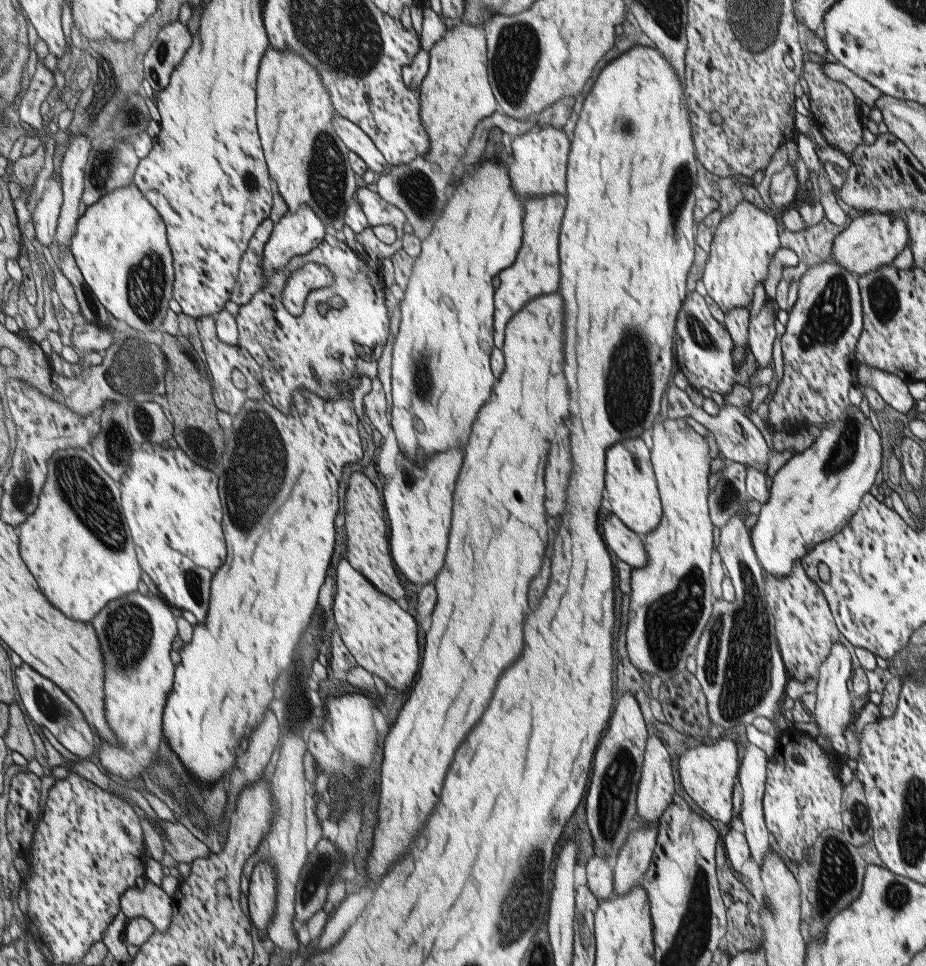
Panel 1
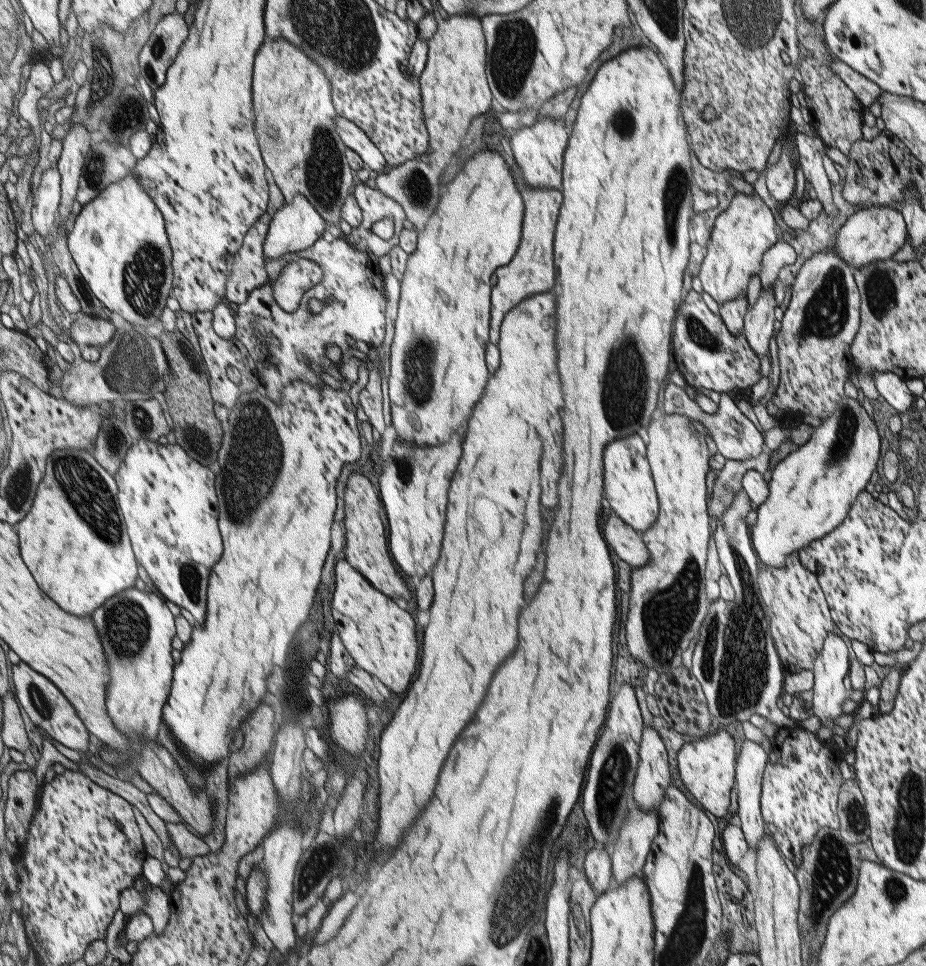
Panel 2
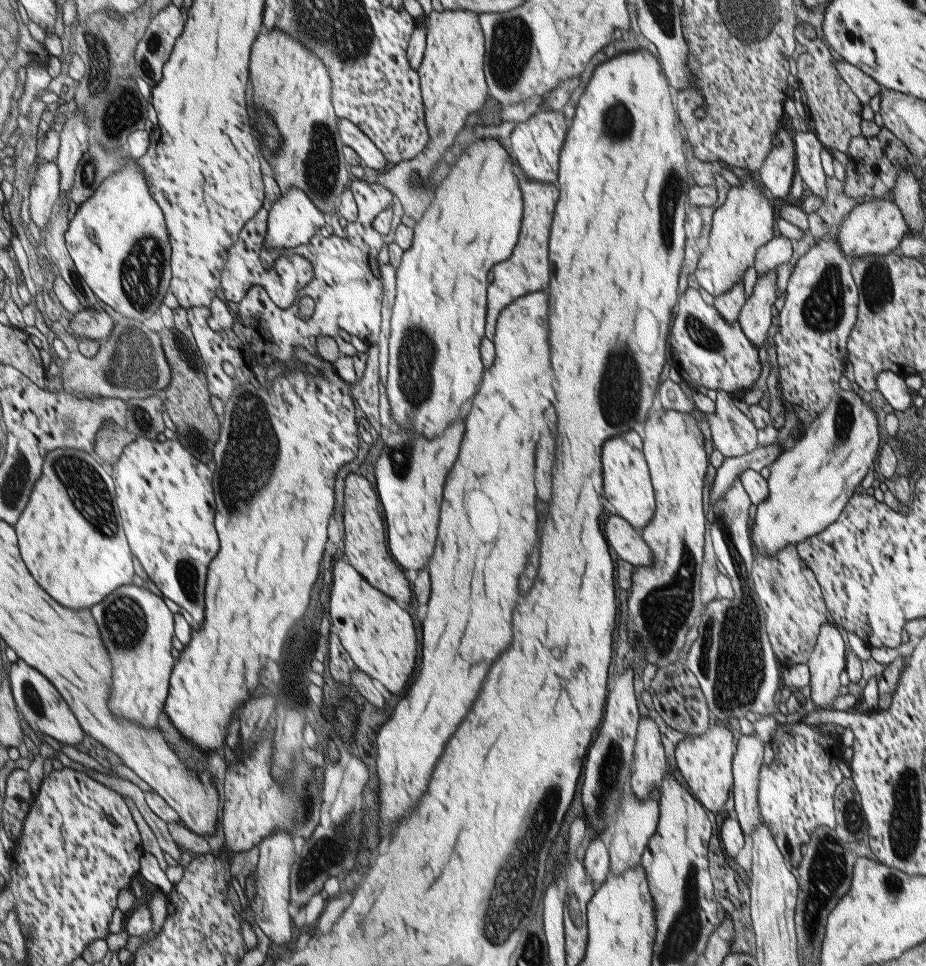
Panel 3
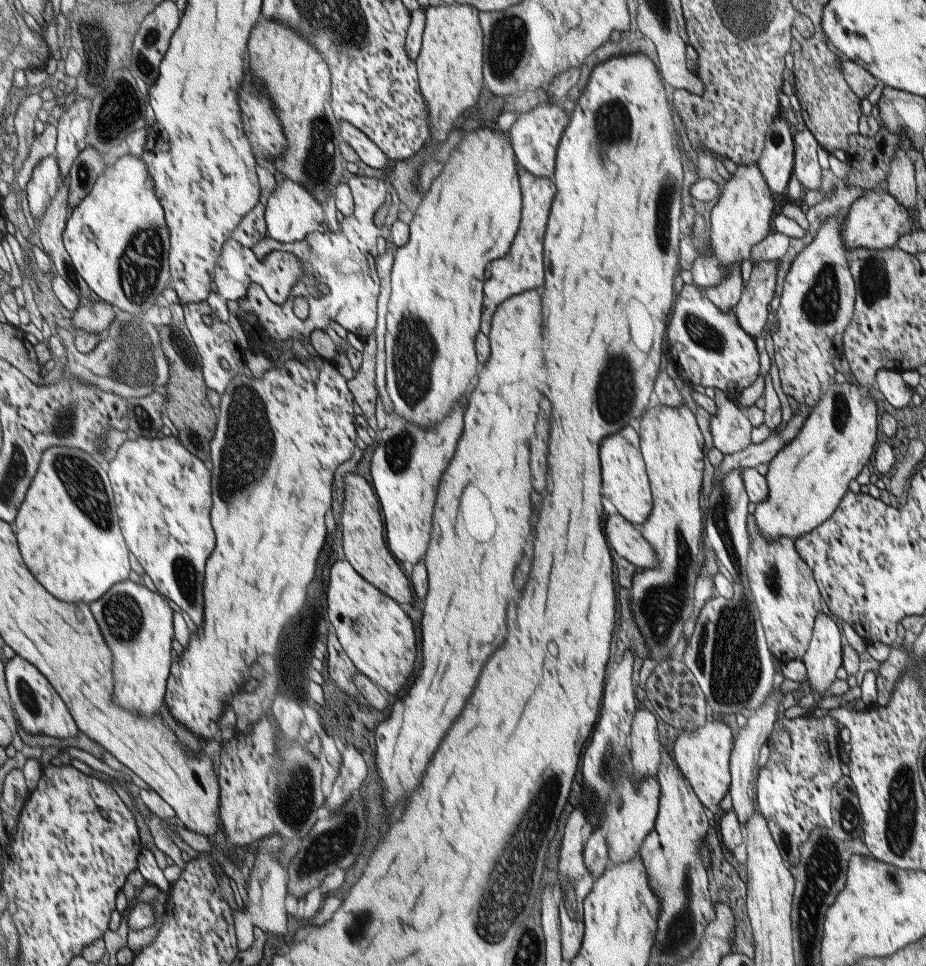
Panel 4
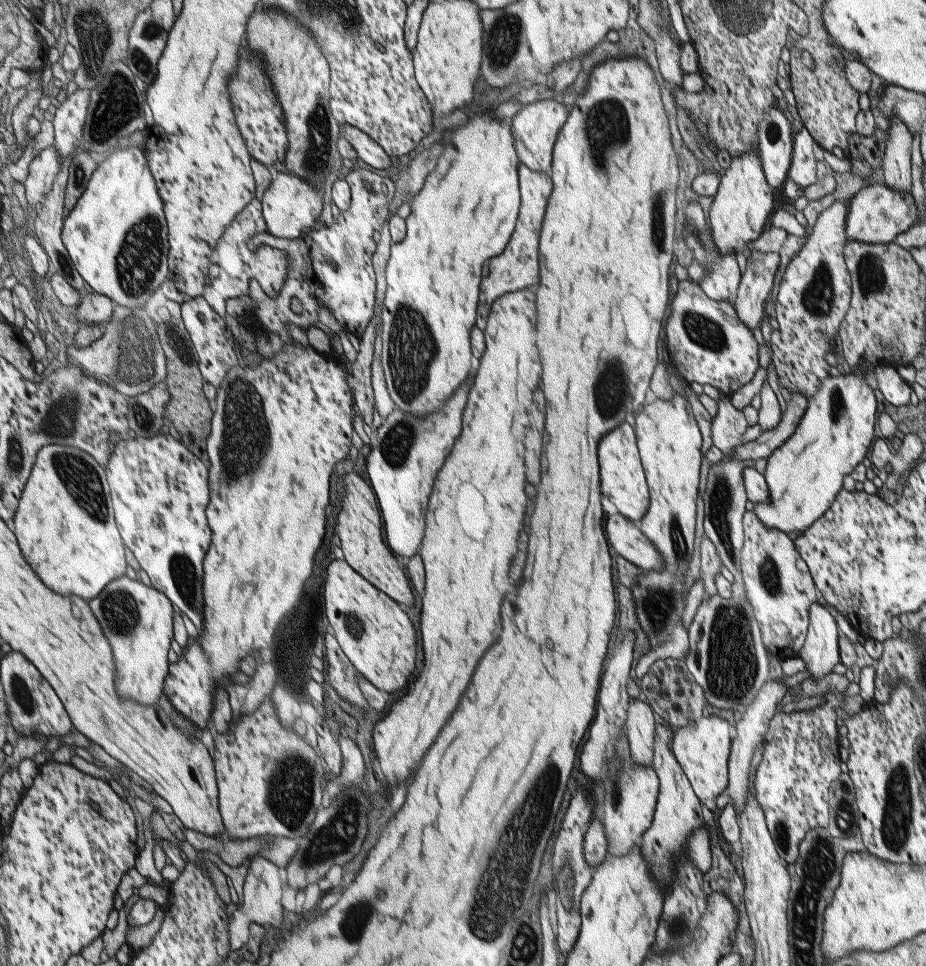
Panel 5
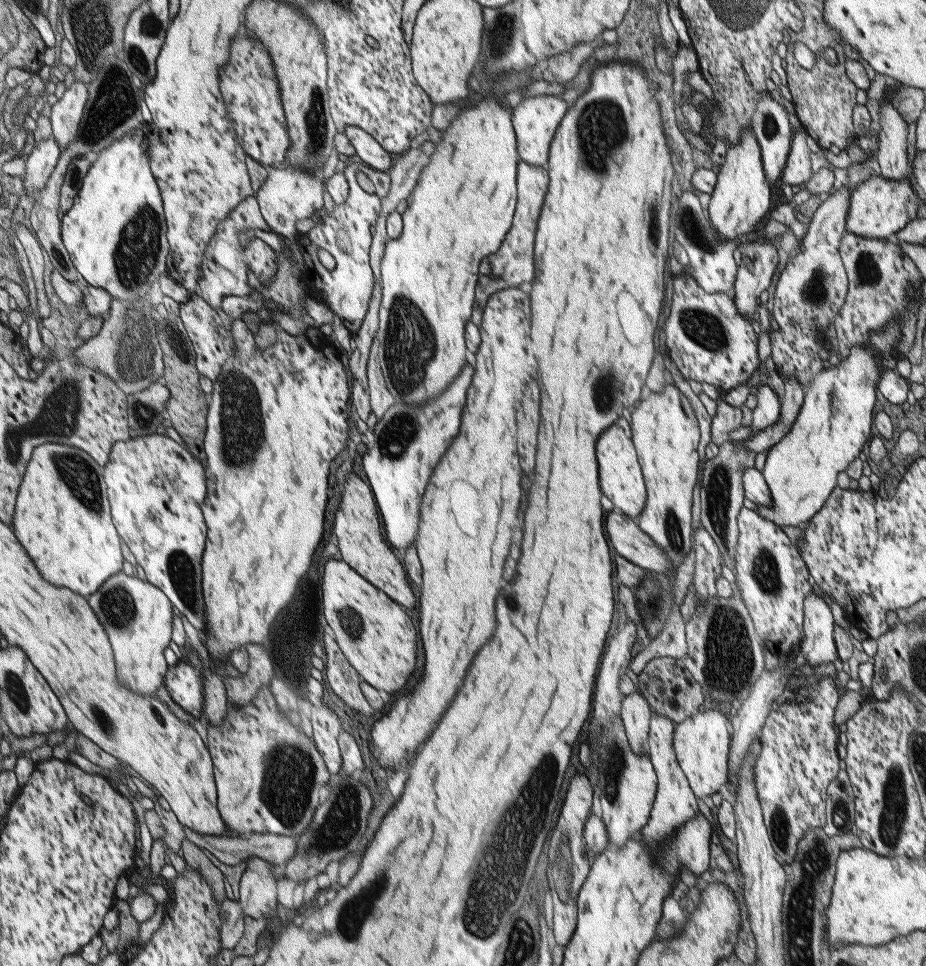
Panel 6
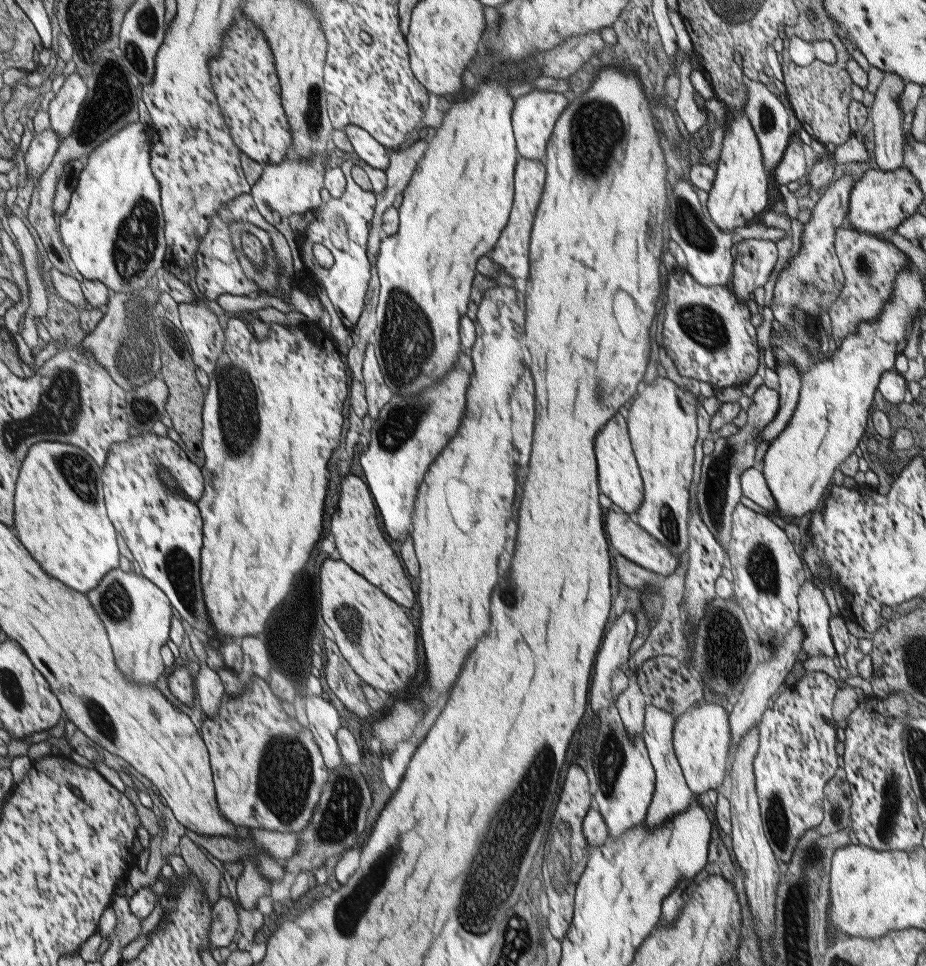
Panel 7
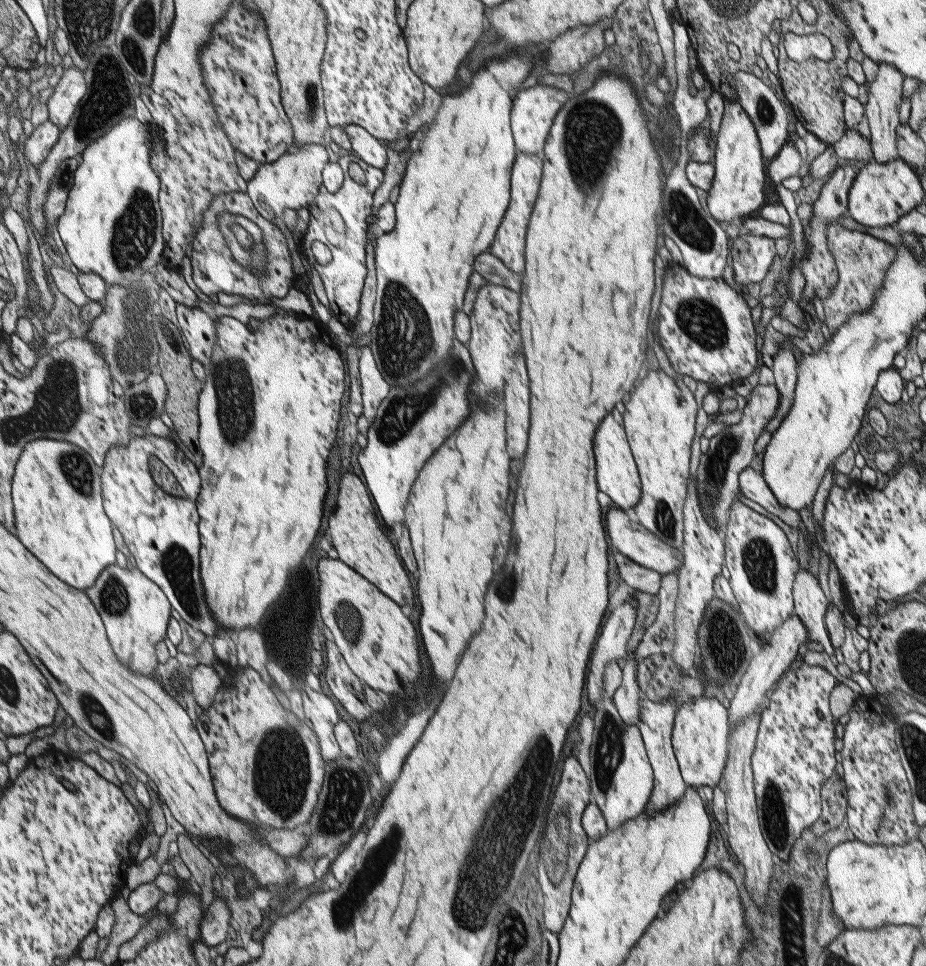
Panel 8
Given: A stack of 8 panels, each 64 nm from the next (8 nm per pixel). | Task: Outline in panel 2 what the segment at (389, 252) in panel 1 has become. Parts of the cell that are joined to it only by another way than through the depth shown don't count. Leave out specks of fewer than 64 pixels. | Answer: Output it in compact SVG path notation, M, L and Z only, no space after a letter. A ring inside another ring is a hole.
M360 183L353 188L353 197L358 202L362 210L360 228L354 228L353 235L357 241L364 243L364 250L360 250L358 245L348 243L342 237L328 242L326 238L320 238L310 249L286 254L282 259L272 259L265 255L265 268L269 272L272 284L260 287L260 290L252 292L250 299L240 306L238 313L238 326L244 326L248 332L252 332L260 338L260 358L258 366L264 374L264 382L268 386L270 382L270 396L278 403L282 401L284 387L294 383L298 379L308 381L313 385L326 385L331 381L324 368L334 365L340 368L342 362L334 362L328 356L328 347L338 344L342 347L342 360L348 360L349 348L353 341L362 340L367 344L382 344L384 338L384 310L386 310L386 300L384 293L384 282L382 272L378 268L378 258L382 254L388 254L394 245L398 245L394 240L383 240L371 231L372 224L384 217L392 217L396 232L402 230L402 224L406 219L404 209L394 199L384 195L378 187L372 183ZM309 258L318 262L324 268L324 281L314 286L306 292L306 297L300 305L300 309L295 313L288 312L280 306L274 294L274 279L278 279L284 273L284 267L292 261ZM310 298L323 300L328 304L320 313L313 313L308 307Z

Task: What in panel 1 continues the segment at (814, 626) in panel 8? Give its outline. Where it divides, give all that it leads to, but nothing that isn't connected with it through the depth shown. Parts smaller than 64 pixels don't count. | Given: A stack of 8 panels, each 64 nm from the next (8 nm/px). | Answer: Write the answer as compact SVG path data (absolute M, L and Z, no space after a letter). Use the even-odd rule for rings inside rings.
M840 641L832 643L832 649L828 653L828 657L820 663L818 669L818 686L816 688L816 710L813 716L819 728L819 734L823 734L830 739L833 750L838 756L846 752L845 732L848 726L852 726L855 718L854 712L850 712L852 707L852 697L848 690L848 680L852 678L853 669L852 661L850 660L850 652L846 646Z

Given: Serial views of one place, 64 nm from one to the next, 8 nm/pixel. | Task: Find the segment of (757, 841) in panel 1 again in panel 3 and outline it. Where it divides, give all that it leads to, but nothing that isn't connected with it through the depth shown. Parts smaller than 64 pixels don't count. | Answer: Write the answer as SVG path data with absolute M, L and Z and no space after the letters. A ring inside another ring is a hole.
M760 715L753 723L754 733L739 735L738 752L734 755L734 808L744 834L752 835L754 826L763 822L758 804L760 769L764 764L764 743L771 742L778 723L774 715Z

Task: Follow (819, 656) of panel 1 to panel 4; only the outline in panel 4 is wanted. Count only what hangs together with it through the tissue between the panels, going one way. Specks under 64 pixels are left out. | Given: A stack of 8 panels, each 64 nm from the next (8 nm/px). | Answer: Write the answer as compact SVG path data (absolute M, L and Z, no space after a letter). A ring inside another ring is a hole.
M750 513L746 524L750 536L746 576L769 648L784 664L789 660L804 660L804 653L812 639L816 615L818 612L828 614L812 570L801 560L795 549L794 539L786 536L780 539L764 537L758 529L754 515Z

